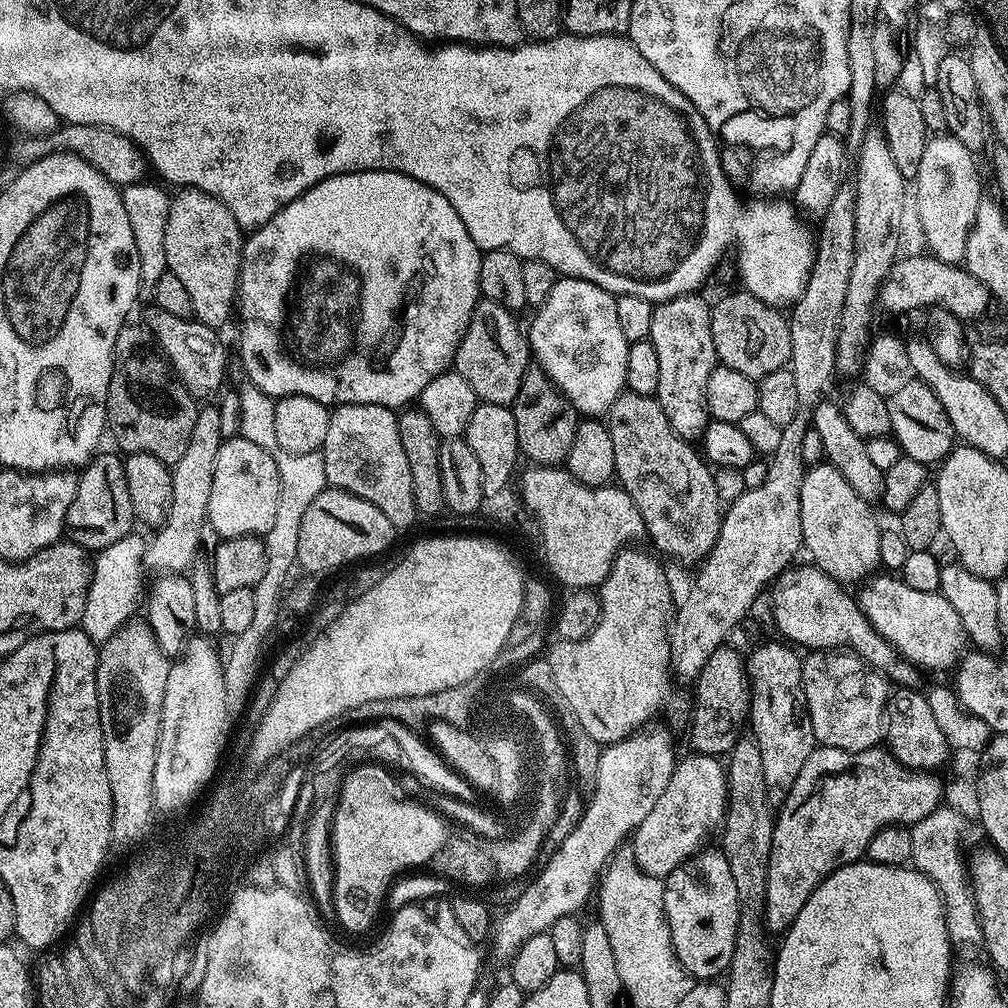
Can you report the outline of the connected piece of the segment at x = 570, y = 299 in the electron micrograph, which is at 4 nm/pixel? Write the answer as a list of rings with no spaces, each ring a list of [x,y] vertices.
[[[576,276],[557,279],[550,298],[535,309],[526,335],[535,363],[584,418],[600,418],[626,388],[628,339],[618,323],[616,296]]]

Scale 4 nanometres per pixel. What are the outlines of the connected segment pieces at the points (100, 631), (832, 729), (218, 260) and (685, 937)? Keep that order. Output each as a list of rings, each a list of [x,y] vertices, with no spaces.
[[[129,534],[118,538],[110,546],[99,549],[92,560],[92,581],[86,594],[86,606],[82,610],[79,627],[94,641],[96,645],[107,642],[123,624],[133,619],[136,607],[141,607],[146,596],[146,580],[144,584],[144,550],[146,540],[137,534]]]
[[[815,649],[803,661],[804,697],[807,700],[811,729],[814,730],[817,745],[850,750],[851,752],[866,750],[879,745],[884,736],[884,715],[887,699],[890,695],[890,688],[884,677],[868,668],[860,657],[842,650],[825,652],[823,649]]]
[[[187,186],[172,196],[170,218],[166,222],[165,250],[167,271],[184,283],[194,305],[194,317],[207,328],[217,330],[234,316],[240,282],[240,257],[245,237],[242,229],[218,198]]]
[[[701,850],[663,877],[664,909],[670,938],[682,966],[697,981],[727,973],[738,926],[738,890],[723,851]]]

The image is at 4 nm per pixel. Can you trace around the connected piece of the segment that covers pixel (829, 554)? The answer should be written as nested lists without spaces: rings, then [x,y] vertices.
[[[821,462],[805,471],[802,482],[803,547],[806,552],[808,548],[815,567],[845,586],[867,581],[881,567],[879,536],[882,524],[868,508],[871,508],[869,501],[854,494],[854,486],[842,478],[833,464]]]

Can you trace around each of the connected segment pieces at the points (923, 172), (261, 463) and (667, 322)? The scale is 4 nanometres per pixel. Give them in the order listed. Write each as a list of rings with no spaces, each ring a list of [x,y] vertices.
[[[943,132],[931,135],[926,144],[925,153],[922,154],[921,165],[914,181],[916,187],[916,204],[918,206],[918,218],[924,232],[929,251],[938,260],[948,263],[959,263],[965,252],[966,238],[972,228],[973,220],[977,214],[982,193],[980,193],[980,178],[976,168],[975,155],[963,146],[958,138],[951,133]]]
[[[229,435],[214,458],[214,482],[210,486],[207,523],[217,532],[217,537],[229,540],[239,536],[264,537],[274,526],[274,517],[278,511],[280,497],[280,475],[274,458],[254,446],[244,436]]]
[[[700,294],[676,296],[673,300],[659,301],[654,307],[654,322],[650,322],[648,339],[658,354],[659,377],[656,399],[659,400],[670,426],[684,440],[696,442],[703,437],[708,428],[708,402],[706,384],[710,382],[710,374],[718,367],[714,350],[714,334],[710,334],[710,318],[712,310],[709,301],[704,301]]]

